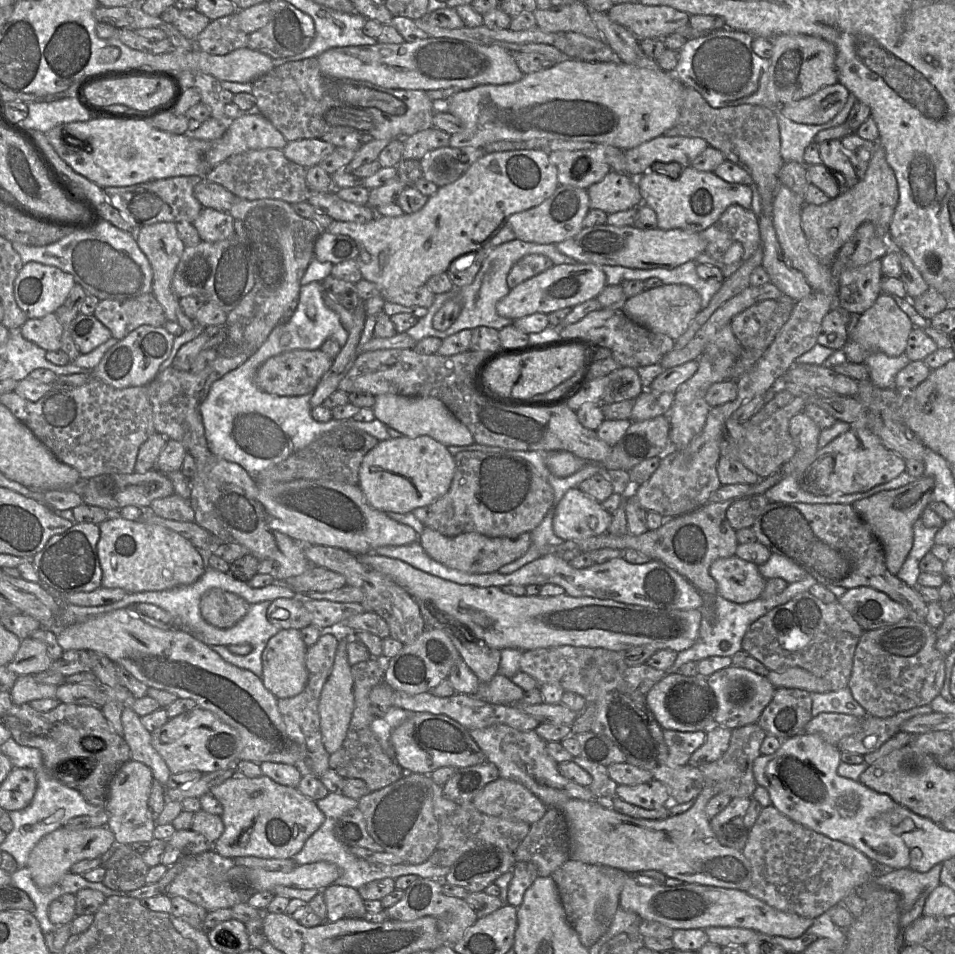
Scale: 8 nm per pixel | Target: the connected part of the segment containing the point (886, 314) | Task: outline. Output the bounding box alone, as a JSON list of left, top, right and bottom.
[842,293,914,363]

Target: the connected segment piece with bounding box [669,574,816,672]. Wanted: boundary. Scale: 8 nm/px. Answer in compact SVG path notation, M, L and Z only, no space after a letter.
M808 574L801 581L788 584L783 592L773 596L772 598L758 598L745 604L736 604L724 599L719 595L711 597L713 598L712 600L704 599L705 603L713 604L714 618L707 619L707 617L704 615L701 621L699 636L695 644L693 647L687 650L678 652L677 658L669 672L678 672L679 668L687 662L698 662L713 656L732 658L734 654L742 650L742 639L752 623L754 623L757 619L768 613L773 608L787 603L796 595L803 592L809 592L811 586L815 583L816 580Z

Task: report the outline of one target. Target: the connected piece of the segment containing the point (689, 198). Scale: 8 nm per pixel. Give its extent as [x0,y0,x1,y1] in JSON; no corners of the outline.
[637,162,753,233]

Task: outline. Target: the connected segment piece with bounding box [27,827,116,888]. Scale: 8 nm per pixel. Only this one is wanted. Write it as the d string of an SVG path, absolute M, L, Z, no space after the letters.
M61 827L44 836L30 853L27 867L31 872L32 879L40 888L50 888L65 874L70 872L71 867L85 859L100 858L114 844L115 836L108 827L94 827L88 829L67 829Z

